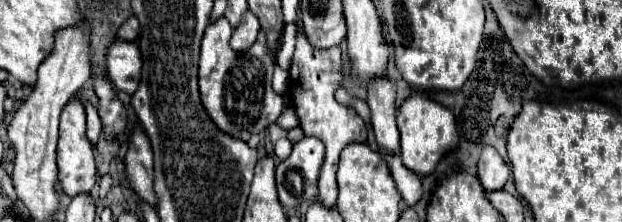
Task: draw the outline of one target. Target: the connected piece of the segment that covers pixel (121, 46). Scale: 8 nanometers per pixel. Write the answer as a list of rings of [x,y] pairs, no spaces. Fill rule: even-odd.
[[[115,42],[107,54],[107,76],[121,92],[129,96],[137,90],[141,78],[141,52],[135,42]]]

